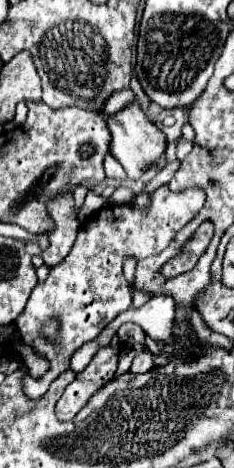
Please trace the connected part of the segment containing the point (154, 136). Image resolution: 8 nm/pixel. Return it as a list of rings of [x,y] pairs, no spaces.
[[[137,102],[127,104],[123,110],[111,114],[107,118],[107,128],[111,132],[109,152],[111,152],[111,156],[115,156],[119,160],[119,164],[125,168],[129,178],[139,178],[165,152],[165,146],[167,146],[165,134],[147,118],[147,114],[141,110],[141,106]]]

